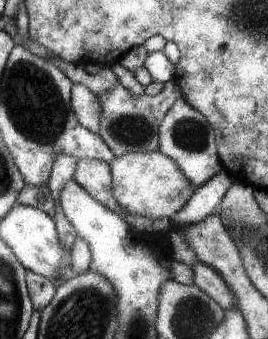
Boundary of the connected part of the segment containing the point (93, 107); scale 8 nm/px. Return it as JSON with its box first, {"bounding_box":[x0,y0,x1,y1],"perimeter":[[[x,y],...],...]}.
{"bounding_box":[72,84,103,132],"perimeter":[[[74,84],[72,88],[72,109],[80,121],[80,125],[92,132],[100,129],[100,114],[103,106],[100,105],[99,98],[92,93],[89,87],[82,84]]]}

